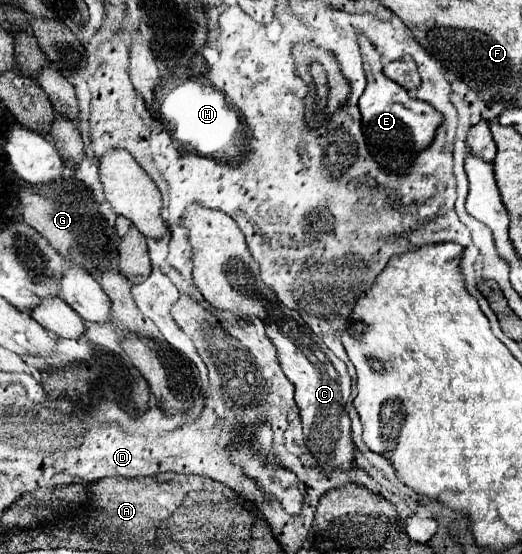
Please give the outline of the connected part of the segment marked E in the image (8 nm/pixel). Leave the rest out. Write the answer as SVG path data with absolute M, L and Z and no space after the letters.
M362 38L360 48L364 56L364 70L366 70L368 84L366 84L364 94L358 100L358 106L362 112L362 132L366 132L368 148L374 160L386 172L408 172L412 168L414 154L434 144L436 132L442 126L444 118L428 102L412 98L406 92L406 90L414 90L420 86L420 76L416 72L416 62L412 60L412 56L402 56L386 64L382 72L382 58L376 52L376 48L366 38Z

